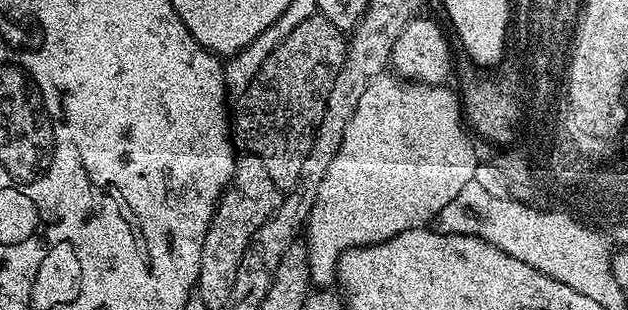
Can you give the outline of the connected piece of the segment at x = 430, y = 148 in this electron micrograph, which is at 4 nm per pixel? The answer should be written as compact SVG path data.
M385 73L379 75L368 86L366 93L362 93L362 98L358 101L358 109L354 109L354 117L350 117L350 125L346 125L342 145L338 149L334 161L330 161L330 169L326 169L326 177L322 177L318 197L314 201L314 209L308 215L306 224L306 237L308 235L308 239L306 238L304 244L307 249L308 268L313 286L326 289L335 284L337 262L340 260L342 252L348 251L352 247L369 247L375 243L386 241L390 237L398 237L398 233L406 233L415 227L431 224L431 219L433 222L439 216L440 211L446 209L446 205L450 205L450 201L454 201L454 197L458 197L462 185L475 180L478 160L476 160L475 153L472 152L472 143L468 140L469 132L466 130L466 123L462 118L460 101L453 92L451 95L446 88L447 86L444 85L405 81L395 74Z

